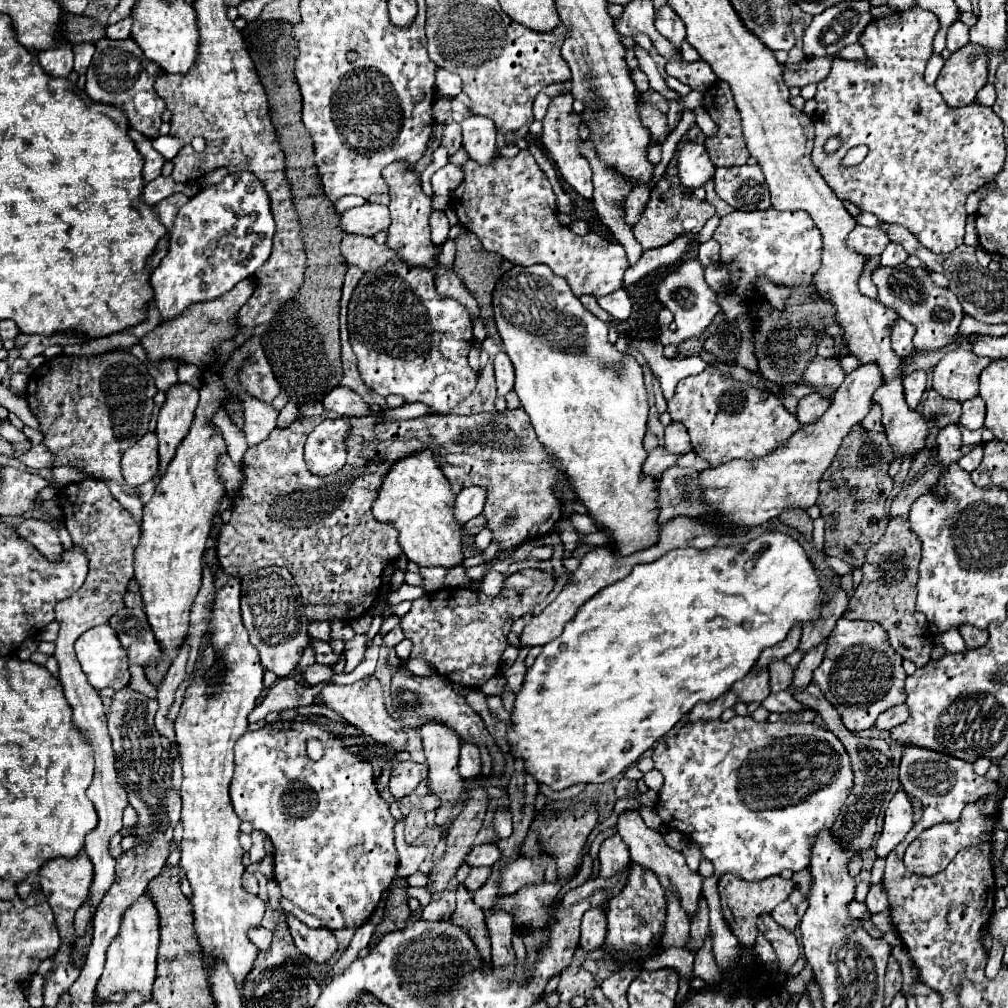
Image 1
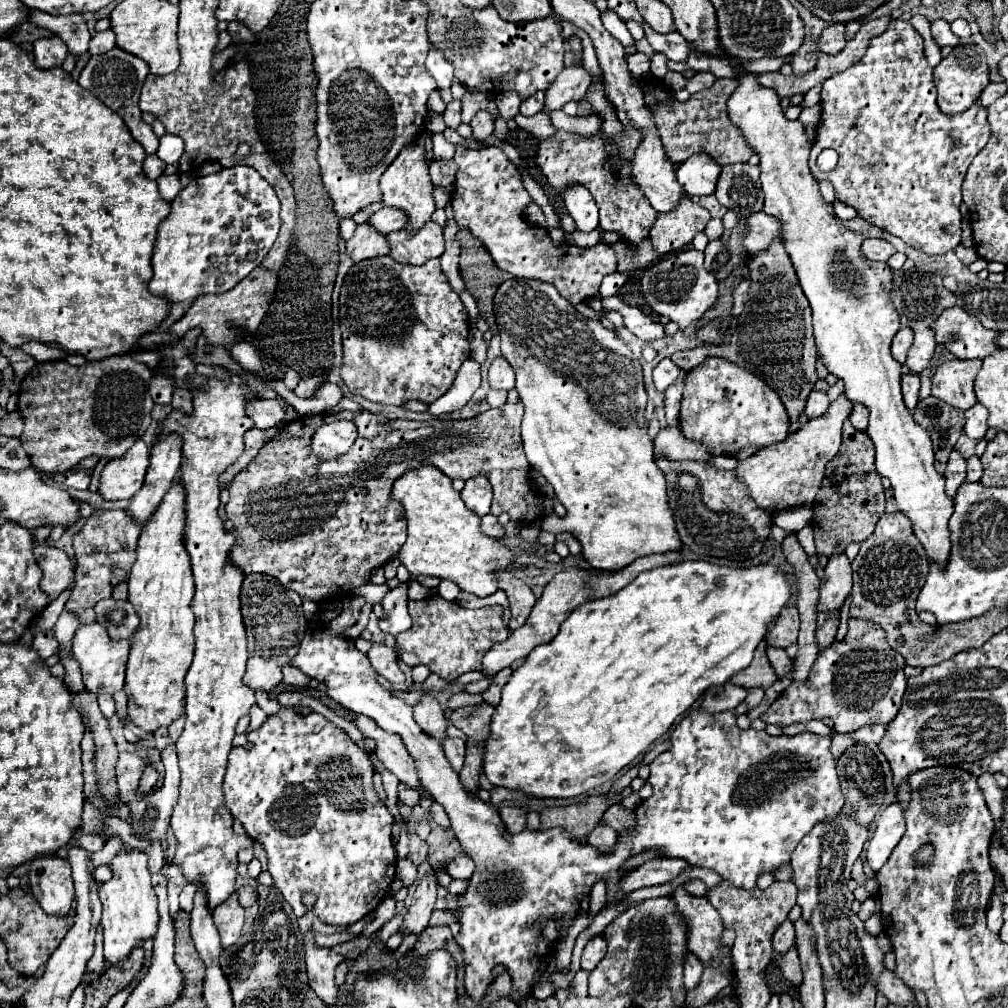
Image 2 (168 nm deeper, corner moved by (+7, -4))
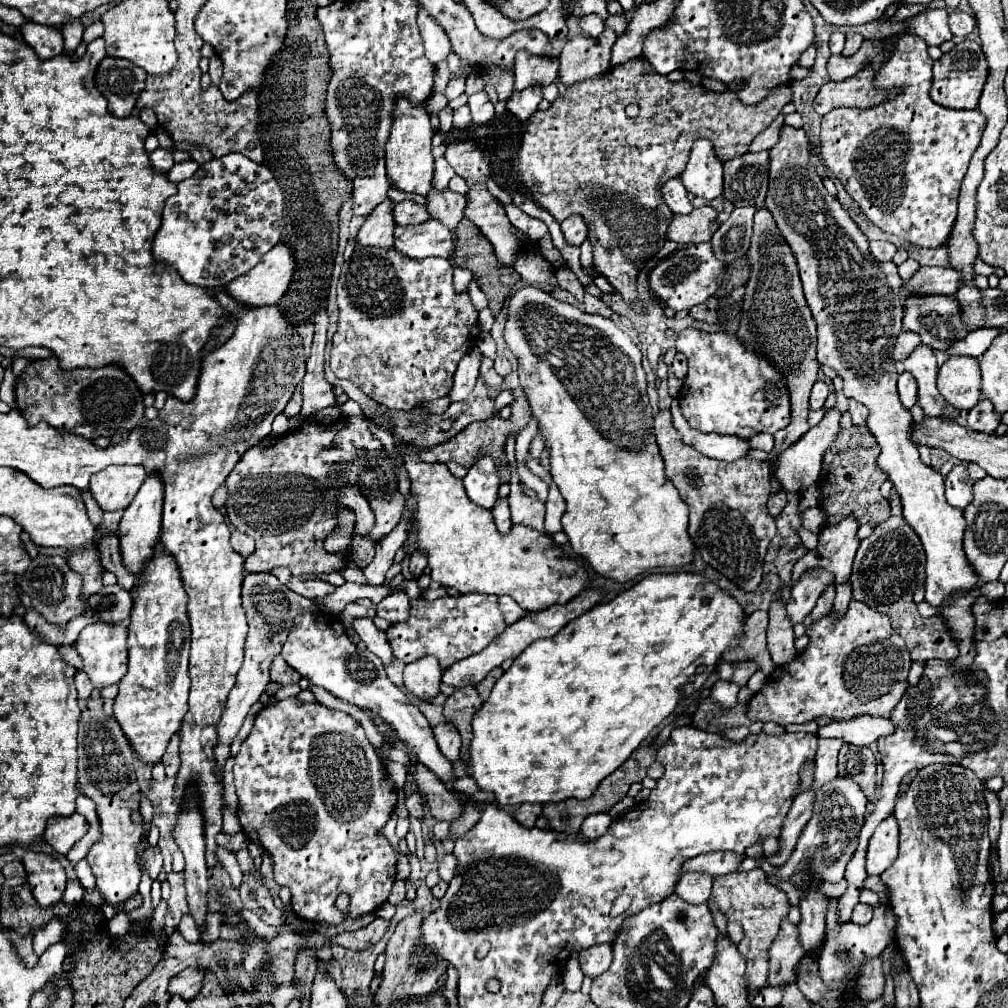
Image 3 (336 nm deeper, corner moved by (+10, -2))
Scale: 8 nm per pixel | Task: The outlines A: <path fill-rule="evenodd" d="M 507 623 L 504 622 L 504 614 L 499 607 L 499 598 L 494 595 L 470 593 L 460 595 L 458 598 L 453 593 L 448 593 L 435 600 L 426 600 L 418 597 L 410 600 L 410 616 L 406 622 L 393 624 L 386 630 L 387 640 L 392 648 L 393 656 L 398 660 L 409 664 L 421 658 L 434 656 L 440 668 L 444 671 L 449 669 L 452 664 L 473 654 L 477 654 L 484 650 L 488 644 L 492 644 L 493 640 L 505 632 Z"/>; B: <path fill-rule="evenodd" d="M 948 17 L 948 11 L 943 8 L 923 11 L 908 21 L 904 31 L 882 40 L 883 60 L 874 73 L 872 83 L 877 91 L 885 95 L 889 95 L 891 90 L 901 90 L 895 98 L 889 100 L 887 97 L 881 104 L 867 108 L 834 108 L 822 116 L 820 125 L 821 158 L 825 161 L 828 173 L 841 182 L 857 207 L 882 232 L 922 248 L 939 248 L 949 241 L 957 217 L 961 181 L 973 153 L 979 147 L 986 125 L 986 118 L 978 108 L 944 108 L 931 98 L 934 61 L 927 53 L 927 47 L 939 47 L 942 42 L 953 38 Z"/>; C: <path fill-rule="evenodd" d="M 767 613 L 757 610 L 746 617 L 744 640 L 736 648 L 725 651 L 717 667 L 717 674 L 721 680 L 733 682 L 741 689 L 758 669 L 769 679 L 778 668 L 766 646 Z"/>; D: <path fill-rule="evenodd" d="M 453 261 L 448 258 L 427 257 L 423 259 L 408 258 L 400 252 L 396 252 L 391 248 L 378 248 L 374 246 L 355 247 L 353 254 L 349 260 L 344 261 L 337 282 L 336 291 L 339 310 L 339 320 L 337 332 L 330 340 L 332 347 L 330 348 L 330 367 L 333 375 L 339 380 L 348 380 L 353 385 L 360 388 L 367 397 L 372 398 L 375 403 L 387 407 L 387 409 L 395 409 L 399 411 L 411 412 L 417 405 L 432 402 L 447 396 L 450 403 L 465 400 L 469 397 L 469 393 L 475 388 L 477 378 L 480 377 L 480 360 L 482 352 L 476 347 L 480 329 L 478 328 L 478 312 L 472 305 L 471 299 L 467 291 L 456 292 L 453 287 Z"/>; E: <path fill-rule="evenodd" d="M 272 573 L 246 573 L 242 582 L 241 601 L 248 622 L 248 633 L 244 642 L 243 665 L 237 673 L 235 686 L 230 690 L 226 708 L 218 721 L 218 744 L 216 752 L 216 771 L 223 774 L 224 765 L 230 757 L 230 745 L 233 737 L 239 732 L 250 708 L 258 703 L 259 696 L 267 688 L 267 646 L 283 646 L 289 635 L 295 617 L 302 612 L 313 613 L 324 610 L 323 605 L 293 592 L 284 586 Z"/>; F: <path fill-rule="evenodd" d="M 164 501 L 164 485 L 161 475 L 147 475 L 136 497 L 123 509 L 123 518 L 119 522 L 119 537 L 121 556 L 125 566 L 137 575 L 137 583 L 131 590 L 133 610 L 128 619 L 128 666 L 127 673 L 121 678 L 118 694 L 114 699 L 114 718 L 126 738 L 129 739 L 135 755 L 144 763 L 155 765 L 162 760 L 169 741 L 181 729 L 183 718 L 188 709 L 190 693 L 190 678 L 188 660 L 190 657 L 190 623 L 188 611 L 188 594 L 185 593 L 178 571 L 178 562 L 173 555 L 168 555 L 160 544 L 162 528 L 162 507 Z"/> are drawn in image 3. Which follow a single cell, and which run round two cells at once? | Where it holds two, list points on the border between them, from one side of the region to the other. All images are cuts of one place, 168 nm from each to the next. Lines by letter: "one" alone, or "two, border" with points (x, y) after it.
A: one
B: two, border (904, 30), (915, 33), (928, 45)
C: two, border (722, 661), (724, 660), (729, 663), (749, 661), (753, 662), (758, 668)
D: two, border (475, 347), (467, 351), (458, 361), (452, 375), (452, 384), (447, 396)
E: one
F: two, border (159, 542), (153, 548), (150, 558), (142, 566), (138, 575)

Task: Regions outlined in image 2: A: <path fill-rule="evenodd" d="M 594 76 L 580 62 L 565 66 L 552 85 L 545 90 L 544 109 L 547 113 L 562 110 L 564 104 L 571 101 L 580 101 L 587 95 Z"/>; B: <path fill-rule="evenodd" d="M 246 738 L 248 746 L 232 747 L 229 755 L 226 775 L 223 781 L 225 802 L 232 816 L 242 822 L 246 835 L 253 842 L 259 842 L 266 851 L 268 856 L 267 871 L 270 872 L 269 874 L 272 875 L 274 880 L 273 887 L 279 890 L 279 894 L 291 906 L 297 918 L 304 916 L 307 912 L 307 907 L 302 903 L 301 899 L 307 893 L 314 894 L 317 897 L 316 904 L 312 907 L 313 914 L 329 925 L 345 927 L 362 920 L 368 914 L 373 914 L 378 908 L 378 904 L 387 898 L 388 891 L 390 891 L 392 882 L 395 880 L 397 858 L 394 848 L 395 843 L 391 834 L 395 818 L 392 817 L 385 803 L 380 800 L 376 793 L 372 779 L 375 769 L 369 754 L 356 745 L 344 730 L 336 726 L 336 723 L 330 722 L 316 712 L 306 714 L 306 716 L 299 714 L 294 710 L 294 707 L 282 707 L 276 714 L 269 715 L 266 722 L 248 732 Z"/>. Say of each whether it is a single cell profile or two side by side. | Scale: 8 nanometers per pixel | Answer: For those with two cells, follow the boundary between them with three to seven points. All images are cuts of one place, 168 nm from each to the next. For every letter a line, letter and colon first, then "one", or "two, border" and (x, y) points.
A: one
B: one

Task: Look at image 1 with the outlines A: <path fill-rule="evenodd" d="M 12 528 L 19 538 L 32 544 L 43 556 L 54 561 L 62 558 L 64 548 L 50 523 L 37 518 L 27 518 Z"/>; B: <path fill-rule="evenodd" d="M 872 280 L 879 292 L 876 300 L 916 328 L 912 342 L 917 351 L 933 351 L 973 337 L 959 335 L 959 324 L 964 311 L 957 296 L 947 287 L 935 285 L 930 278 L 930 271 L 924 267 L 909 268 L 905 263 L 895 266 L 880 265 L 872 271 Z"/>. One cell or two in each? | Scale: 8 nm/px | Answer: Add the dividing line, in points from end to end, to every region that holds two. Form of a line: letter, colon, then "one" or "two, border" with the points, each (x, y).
A: one
B: one

